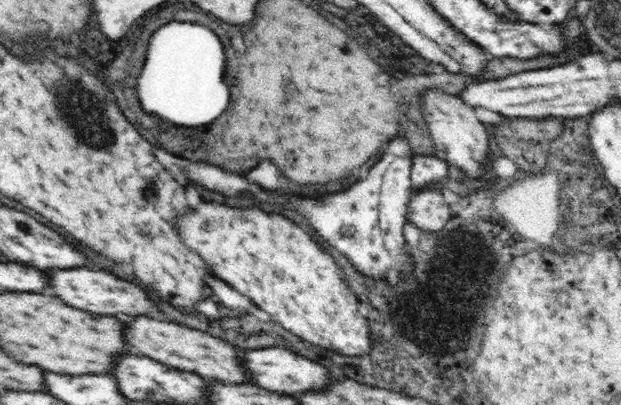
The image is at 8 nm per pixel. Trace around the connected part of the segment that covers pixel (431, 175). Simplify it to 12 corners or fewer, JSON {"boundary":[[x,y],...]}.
{"boundary":[[414,155],[411,186],[424,189],[447,177],[448,163]]}

